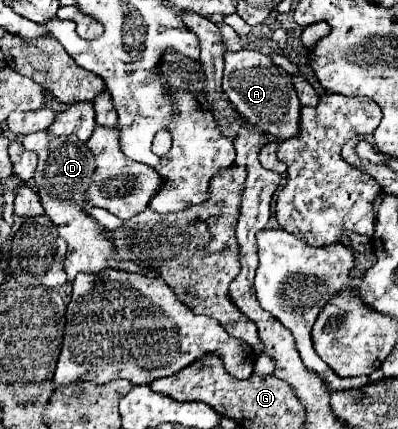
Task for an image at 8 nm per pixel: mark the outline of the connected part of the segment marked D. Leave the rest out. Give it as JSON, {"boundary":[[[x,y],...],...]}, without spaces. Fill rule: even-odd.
{"boundary":[[[33,132],[19,138],[27,150],[35,150],[39,156],[39,164],[35,170],[35,188],[45,208],[45,214],[57,226],[59,236],[67,242],[67,258],[65,258],[65,272],[69,282],[75,280],[79,272],[97,274],[103,268],[117,268],[127,272],[141,272],[145,276],[159,276],[157,270],[149,270],[137,266],[137,262],[125,262],[117,258],[117,250],[113,250],[113,238],[105,236],[105,228],[85,212],[85,190],[89,190],[89,182],[93,180],[93,154],[89,154],[89,146],[77,138],[77,134],[69,134],[69,138],[53,138],[43,132]]]}

